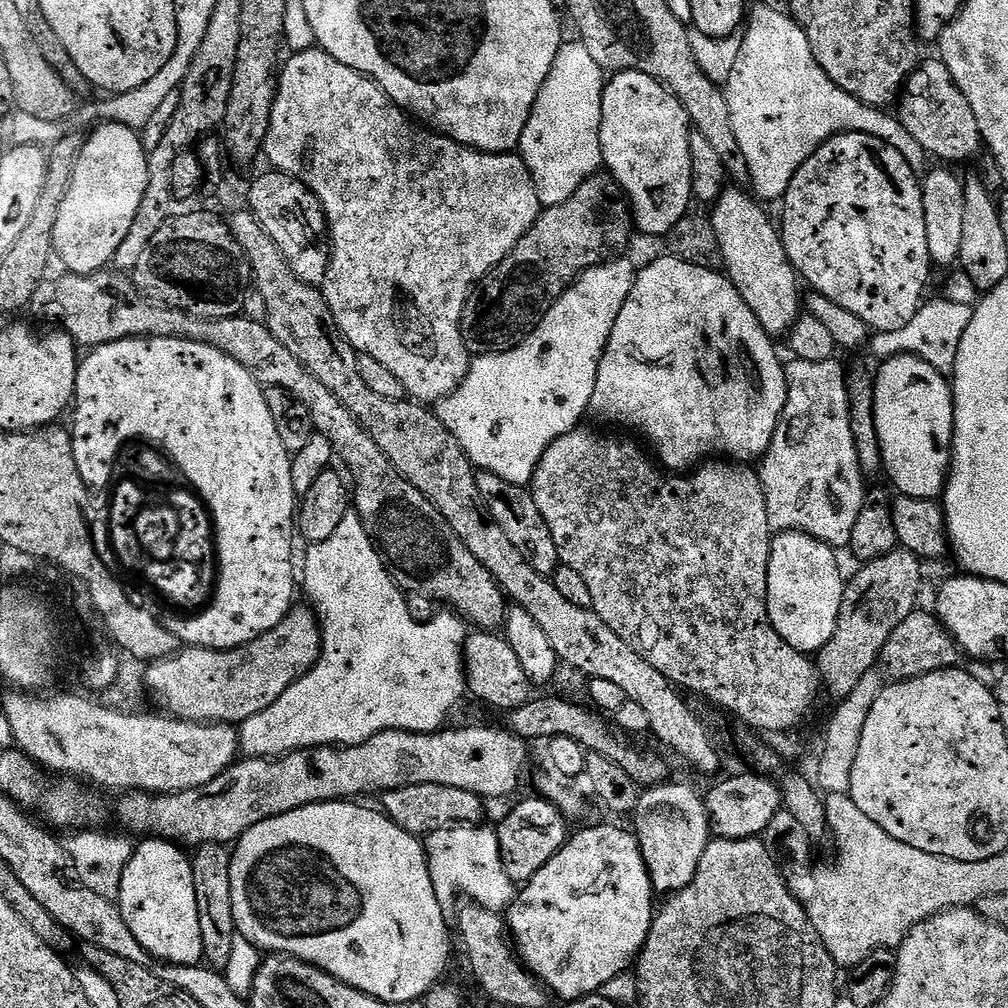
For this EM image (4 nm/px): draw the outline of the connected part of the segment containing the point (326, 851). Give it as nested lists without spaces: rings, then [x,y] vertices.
[[[327,800],[324,804],[307,804],[298,810],[290,810],[286,814],[278,814],[266,818],[262,822],[258,822],[258,826],[250,826],[250,830],[246,830],[246,834],[242,834],[239,840],[235,841],[234,847],[231,849],[232,861],[230,862],[230,894],[234,894],[234,922],[236,923],[236,930],[239,935],[244,936],[252,945],[259,948],[264,954],[283,954],[286,956],[293,956],[299,960],[305,960],[306,963],[312,964],[315,968],[322,969],[323,972],[329,972],[334,978],[338,978],[346,986],[350,986],[354,990],[364,992],[368,996],[373,996],[376,1000],[386,1006],[392,1004],[400,1004],[406,1006],[411,1000],[422,1000],[424,995],[430,989],[436,987],[445,979],[444,971],[448,968],[448,959],[452,956],[452,940],[454,944],[454,936],[448,933],[448,920],[446,917],[446,909],[438,902],[436,891],[434,890],[434,882],[430,878],[430,870],[428,869],[428,854],[425,845],[421,843],[417,837],[411,836],[406,830],[402,830],[390,817],[384,815],[383,811],[372,808],[363,808],[363,803],[349,802],[348,800]]]

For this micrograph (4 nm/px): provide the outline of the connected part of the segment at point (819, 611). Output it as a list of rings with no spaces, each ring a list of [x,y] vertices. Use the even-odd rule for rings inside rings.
[[[781,532],[773,535],[768,567],[768,613],[778,634],[794,650],[819,653],[836,629],[844,597],[845,577],[840,577],[837,553],[805,532]]]

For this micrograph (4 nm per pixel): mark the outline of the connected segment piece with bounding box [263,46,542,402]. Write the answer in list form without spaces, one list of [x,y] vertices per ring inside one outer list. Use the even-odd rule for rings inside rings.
[[[319,46],[307,48],[305,52],[297,52],[289,57],[280,73],[263,155],[266,160],[268,156],[269,162],[272,163],[269,165],[275,171],[285,172],[301,180],[320,199],[320,204],[324,207],[324,214],[328,217],[330,237],[328,273],[322,285],[326,302],[342,334],[356,348],[357,353],[360,356],[378,358],[378,362],[389,367],[402,382],[405,393],[413,401],[444,400],[465,380],[470,367],[470,353],[464,341],[463,325],[464,307],[468,305],[468,297],[472,295],[476,285],[500,265],[502,258],[506,258],[506,254],[510,254],[510,250],[518,246],[518,242],[540,217],[542,205],[530,170],[519,155],[480,152],[477,148],[469,148],[467,144],[459,144],[456,140],[442,136],[427,126],[421,126],[409,113],[399,108],[381,90],[379,84],[368,76],[363,76],[358,70],[346,66]]]

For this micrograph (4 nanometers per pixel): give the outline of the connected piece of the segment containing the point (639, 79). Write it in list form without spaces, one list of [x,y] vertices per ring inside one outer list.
[[[635,70],[615,73],[604,85],[602,98],[602,122],[600,123],[600,145],[602,164],[620,184],[632,205],[635,227],[648,236],[667,237],[670,230],[683,216],[688,215],[694,204],[692,179],[690,178],[690,127],[688,112],[680,104],[675,92],[669,92],[659,80],[650,74]]]

